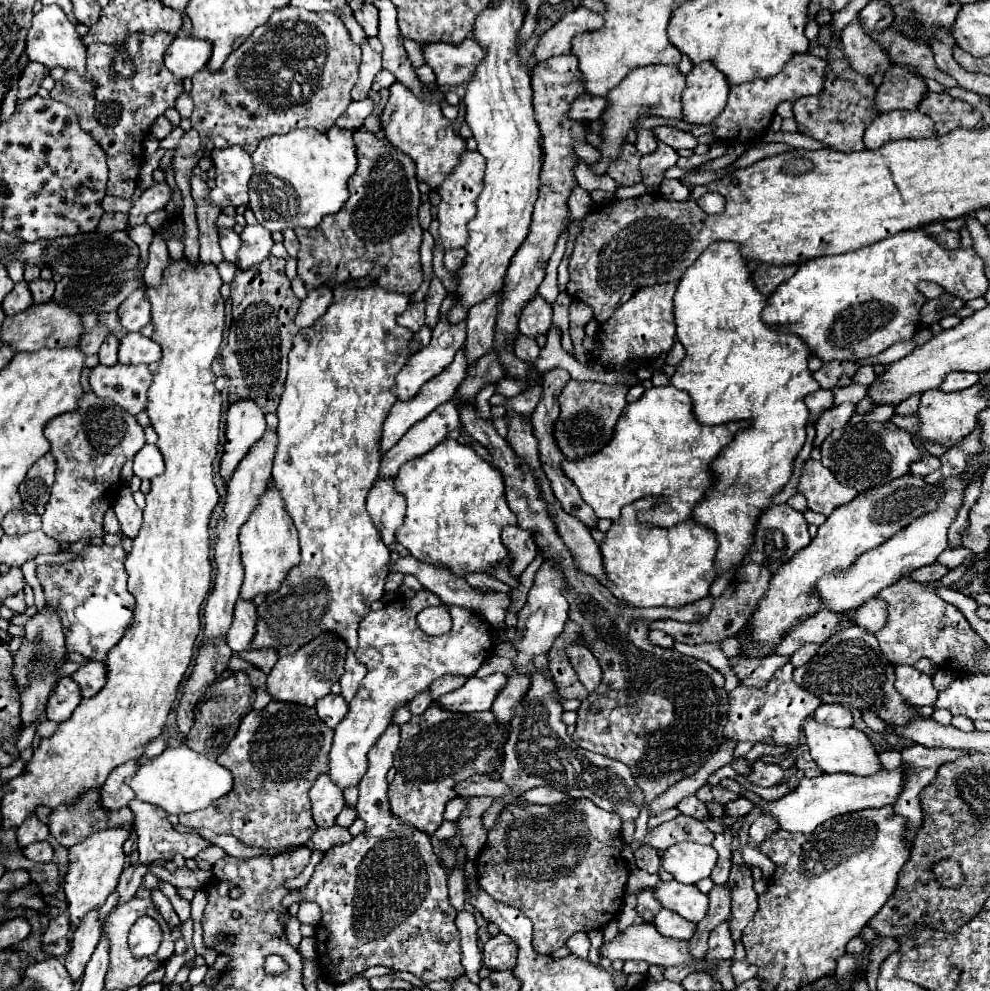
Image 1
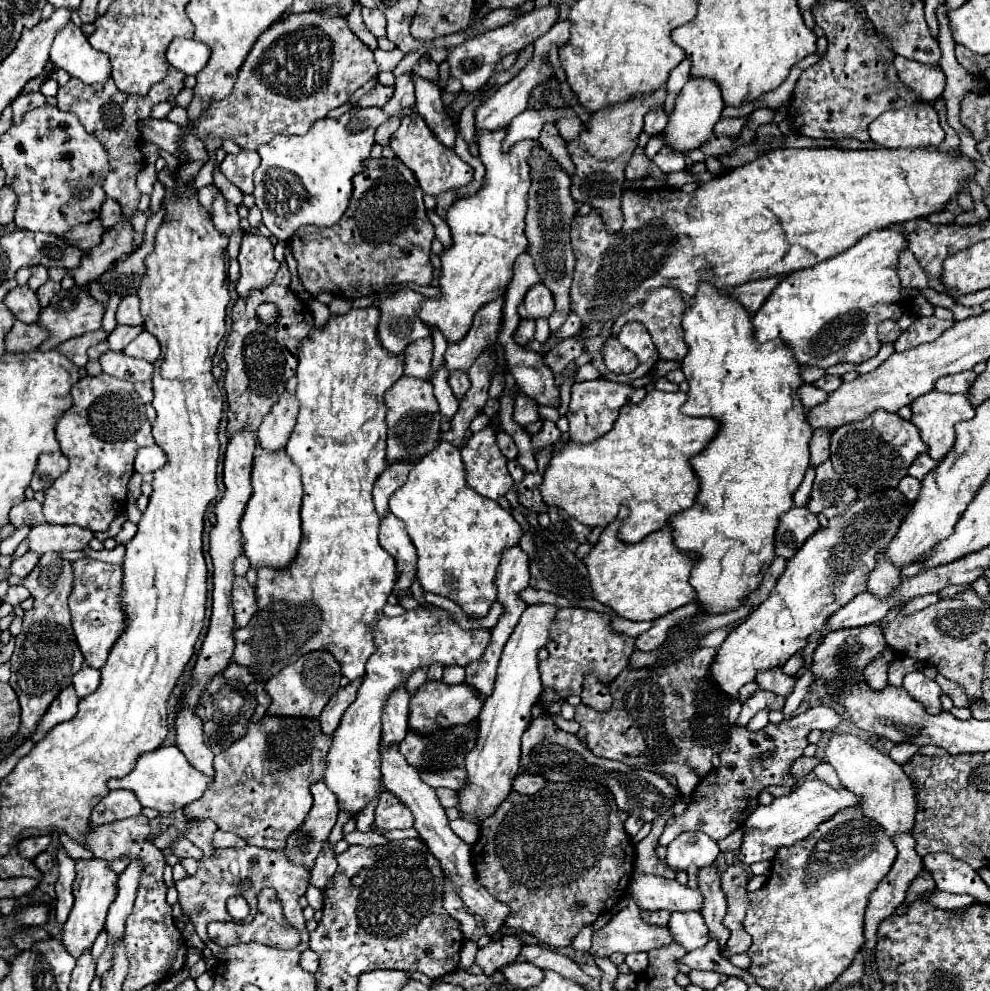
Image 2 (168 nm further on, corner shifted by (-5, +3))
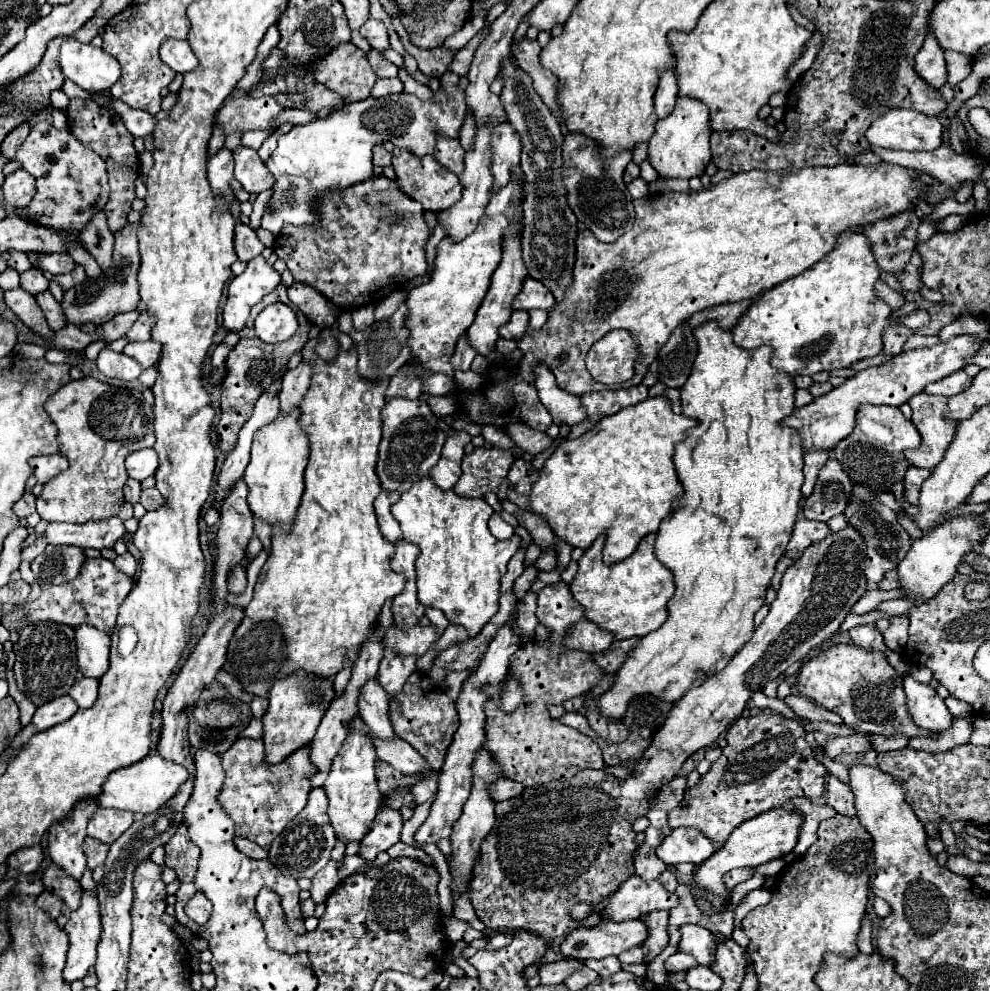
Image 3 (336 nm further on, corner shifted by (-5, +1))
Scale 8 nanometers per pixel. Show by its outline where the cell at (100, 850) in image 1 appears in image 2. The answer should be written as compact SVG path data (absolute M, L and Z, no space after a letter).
M101 858L77 860L77 880L75 880L75 888L73 888L75 904L73 904L71 914L69 914L67 922L63 924L63 932L61 932L61 942L65 942L65 948L73 958L79 958L85 950L91 950L99 932L105 928L107 910L117 896L115 890L117 890L119 874L109 870L107 864L109 862L101 860Z

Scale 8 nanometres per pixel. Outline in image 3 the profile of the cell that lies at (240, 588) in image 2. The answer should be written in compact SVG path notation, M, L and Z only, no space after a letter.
M235 566L235 570L231 570L231 578L227 580L229 592L233 594L241 594L247 586L247 574L245 574L245 566Z

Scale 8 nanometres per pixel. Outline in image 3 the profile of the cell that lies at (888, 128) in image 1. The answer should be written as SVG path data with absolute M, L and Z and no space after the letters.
M893 108L867 130L869 144L891 150L935 150L941 144L941 124L935 116Z

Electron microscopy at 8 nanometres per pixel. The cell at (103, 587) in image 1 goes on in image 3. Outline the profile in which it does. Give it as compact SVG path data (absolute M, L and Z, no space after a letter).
M83 624L75 628L77 642L77 664L83 676L101 678L109 668L109 632L99 630L91 624Z

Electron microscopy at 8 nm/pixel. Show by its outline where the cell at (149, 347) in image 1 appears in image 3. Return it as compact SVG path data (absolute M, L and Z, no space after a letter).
M145 340L145 342L129 342L123 350L127 356L135 358L143 368L155 366L161 356L161 346L155 340Z

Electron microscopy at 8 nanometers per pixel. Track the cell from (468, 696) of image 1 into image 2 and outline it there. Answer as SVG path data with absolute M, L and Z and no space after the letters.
M425 680L409 702L409 730L419 732L419 736L427 736L427 732L435 732L437 728L451 728L455 724L469 724L479 716L483 708L481 696L467 684L449 686L441 680Z

